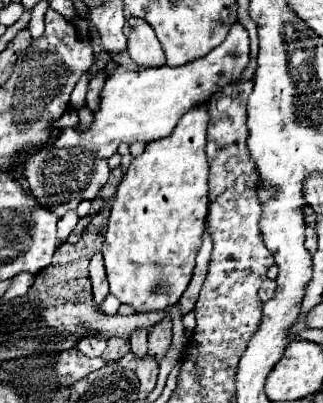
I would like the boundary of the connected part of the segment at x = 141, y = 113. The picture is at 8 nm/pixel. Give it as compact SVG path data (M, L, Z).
M235 23L227 39L211 49L205 57L189 61L181 67L147 67L129 71L119 67L107 77L101 91L101 107L87 133L79 129L63 129L55 141L43 145L25 163L25 177L31 193L41 205L51 207L63 217L69 209L75 209L83 199L95 199L97 191L107 183L109 167L107 159L117 151L121 143L155 141L167 137L177 121L191 109L207 103L219 89L237 81L249 63L249 33L243 25Z

